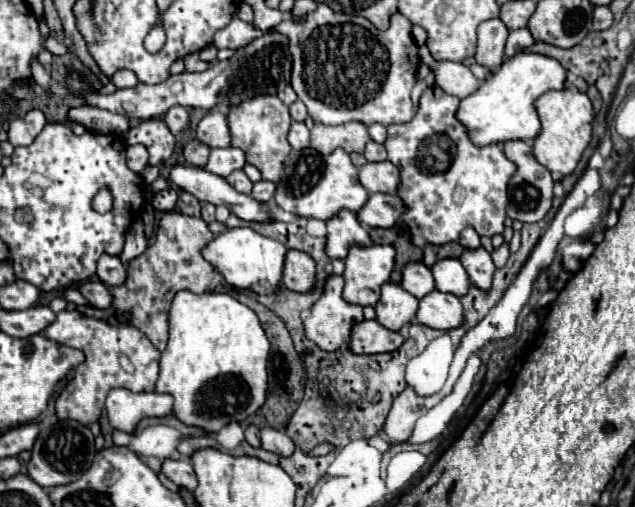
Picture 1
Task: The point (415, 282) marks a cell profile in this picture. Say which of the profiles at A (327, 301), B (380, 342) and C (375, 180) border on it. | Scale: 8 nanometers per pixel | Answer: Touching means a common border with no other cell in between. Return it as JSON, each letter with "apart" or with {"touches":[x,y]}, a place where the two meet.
{"A":"apart","B":"apart","C":"apart"}

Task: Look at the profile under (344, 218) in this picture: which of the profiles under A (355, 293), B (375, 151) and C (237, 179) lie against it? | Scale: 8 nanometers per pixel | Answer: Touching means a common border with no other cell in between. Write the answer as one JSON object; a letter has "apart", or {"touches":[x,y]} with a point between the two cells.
{"A":{"touches":[358,245]},"B":"apart","C":"apart"}

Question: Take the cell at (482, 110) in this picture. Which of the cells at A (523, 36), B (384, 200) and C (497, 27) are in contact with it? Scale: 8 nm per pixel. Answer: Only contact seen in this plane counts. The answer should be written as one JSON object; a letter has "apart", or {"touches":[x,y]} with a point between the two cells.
{"A":{"touches":[517,53]},"B":"apart","C":{"touches":[499,65]}}

